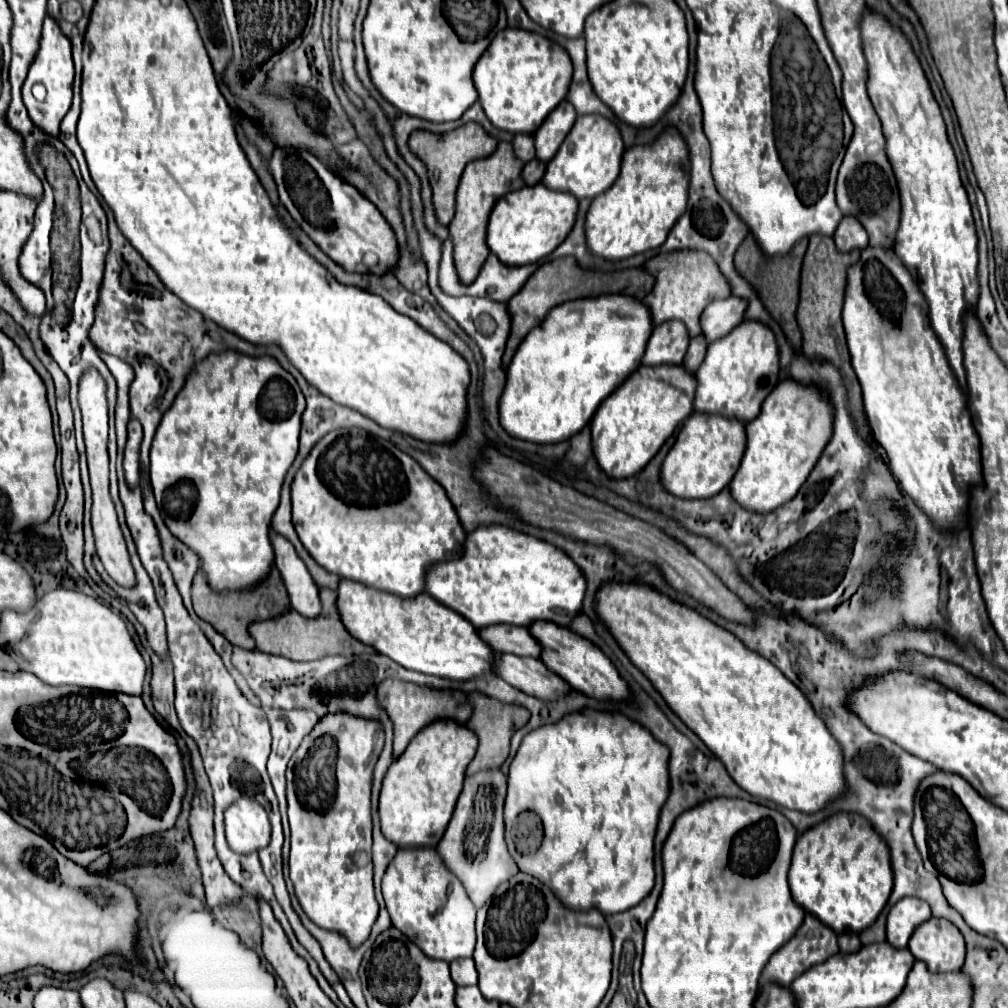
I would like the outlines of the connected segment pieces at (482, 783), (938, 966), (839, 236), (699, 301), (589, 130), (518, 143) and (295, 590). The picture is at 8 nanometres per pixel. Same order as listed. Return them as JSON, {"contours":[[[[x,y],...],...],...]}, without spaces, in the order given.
{"contours":[[[[496,768],[496,772],[480,772],[476,776],[468,776],[464,782],[464,790],[458,798],[454,816],[436,846],[446,866],[462,880],[470,900],[480,908],[484,902],[492,900],[496,888],[516,876],[518,866],[512,860],[506,840],[504,840],[504,820],[502,806],[506,796],[506,774]]],[[[930,918],[924,926],[916,928],[908,948],[916,960],[928,964],[932,972],[960,970],[966,956],[966,944],[960,930],[940,918]]],[[[844,216],[834,232],[834,242],[840,252],[850,252],[852,248],[862,250],[868,246],[868,234],[858,220],[852,220],[852,216]]],[[[676,250],[676,252],[664,252],[646,262],[646,268],[656,276],[656,284],[652,292],[644,298],[644,304],[652,312],[654,326],[666,322],[666,320],[682,320],[690,332],[690,336],[700,334],[700,314],[702,310],[718,300],[732,294],[728,280],[724,280],[720,268],[716,268],[716,262],[708,256],[708,252],[696,252],[696,250]]],[[[578,116],[556,156],[548,162],[542,184],[552,190],[570,192],[576,198],[594,198],[608,190],[620,172],[624,142],[616,124],[604,116]]],[[[534,134],[532,136],[514,136],[514,154],[522,162],[534,160],[534,156],[536,156],[536,152],[534,152]]],[[[270,530],[270,542],[274,548],[274,562],[282,574],[282,580],[288,588],[290,604],[302,616],[318,616],[320,614],[320,598],[318,588],[306,568],[306,564],[298,558],[296,550],[284,536]]]]}

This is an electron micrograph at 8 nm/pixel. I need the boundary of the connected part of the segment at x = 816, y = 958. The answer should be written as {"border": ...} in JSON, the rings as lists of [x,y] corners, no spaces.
{"border":[[[806,914],[804,922],[800,924],[800,928],[792,936],[792,940],[788,940],[788,944],[784,944],[780,950],[776,950],[772,954],[772,960],[766,964],[766,968],[760,976],[760,986],[766,982],[778,982],[782,986],[790,986],[792,980],[796,980],[796,976],[800,976],[802,972],[806,972],[814,964],[820,964],[820,962],[828,960],[830,956],[838,954],[836,938],[838,938],[838,934],[832,928],[828,928],[824,922],[816,920],[816,916]]]}

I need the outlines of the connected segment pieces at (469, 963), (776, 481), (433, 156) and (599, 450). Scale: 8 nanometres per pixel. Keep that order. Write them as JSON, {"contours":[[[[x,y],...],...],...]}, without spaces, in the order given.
{"contours":[[[[452,960],[450,964],[450,972],[452,972],[452,980],[456,982],[456,986],[470,986],[470,984],[478,984],[478,972],[474,966],[474,960]]],[[[786,378],[786,380],[778,382],[778,386],[768,394],[768,398],[764,400],[764,404],[760,408],[760,416],[756,416],[756,420],[752,420],[752,424],[746,424],[746,434],[748,434],[746,452],[744,452],[744,458],[740,462],[736,476],[730,482],[730,490],[732,490],[732,496],[736,498],[736,502],[742,504],[746,510],[766,514],[796,496],[798,488],[804,484],[804,480],[816,466],[824,446],[832,438],[830,396],[818,386],[812,386],[812,384],[804,386],[792,378]]],[[[468,122],[456,130],[450,130],[446,134],[434,134],[428,130],[416,130],[412,132],[410,140],[410,150],[426,162],[428,168],[428,178],[432,184],[432,192],[434,192],[434,208],[436,208],[436,216],[442,224],[450,224],[450,220],[454,218],[456,212],[456,190],[458,190],[458,182],[460,176],[464,172],[464,166],[472,160],[490,156],[496,146],[498,140],[494,136],[490,136],[478,122]]],[[[640,366],[628,380],[614,390],[592,418],[592,444],[600,468],[614,478],[638,474],[676,430],[692,414],[692,392],[696,376],[680,366],[644,368]]]]}

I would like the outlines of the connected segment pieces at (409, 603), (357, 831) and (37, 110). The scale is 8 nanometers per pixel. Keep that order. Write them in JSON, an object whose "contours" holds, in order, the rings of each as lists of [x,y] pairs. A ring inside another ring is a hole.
{"contours":[[[[340,578],[336,604],[340,608],[342,624],[356,640],[386,654],[408,670],[450,680],[470,680],[492,672],[494,656],[490,646],[478,636],[478,630],[458,612],[432,600],[428,592],[416,596],[416,600],[400,600],[400,596],[372,592],[372,588],[364,588],[360,582]]],[[[332,712],[304,736],[286,768],[288,820],[292,830],[290,878],[312,922],[342,932],[350,946],[360,946],[378,918],[372,886],[372,772],[384,746],[380,720]]],[[[48,16],[44,20],[44,28],[42,28],[42,40],[40,40],[40,50],[36,54],[36,60],[30,66],[28,78],[22,86],[22,98],[24,104],[28,108],[30,120],[48,136],[58,138],[60,134],[60,120],[68,114],[68,108],[72,104],[72,82],[74,82],[74,64],[72,64],[72,46],[70,40],[60,32],[58,24]],[[40,82],[46,86],[46,100],[38,102],[32,96],[32,86]]]]}

